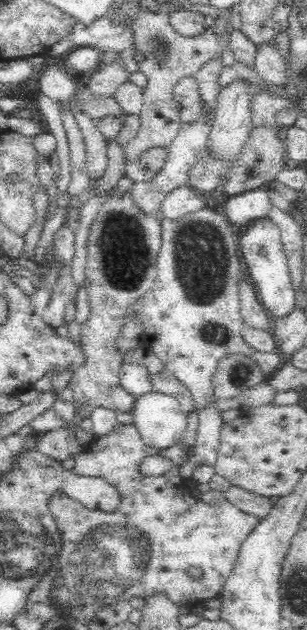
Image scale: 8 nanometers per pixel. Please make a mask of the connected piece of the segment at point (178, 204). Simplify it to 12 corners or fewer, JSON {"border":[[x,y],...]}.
{"border":[[189,185],[174,188],[162,200],[161,216],[176,220],[204,208]]}

